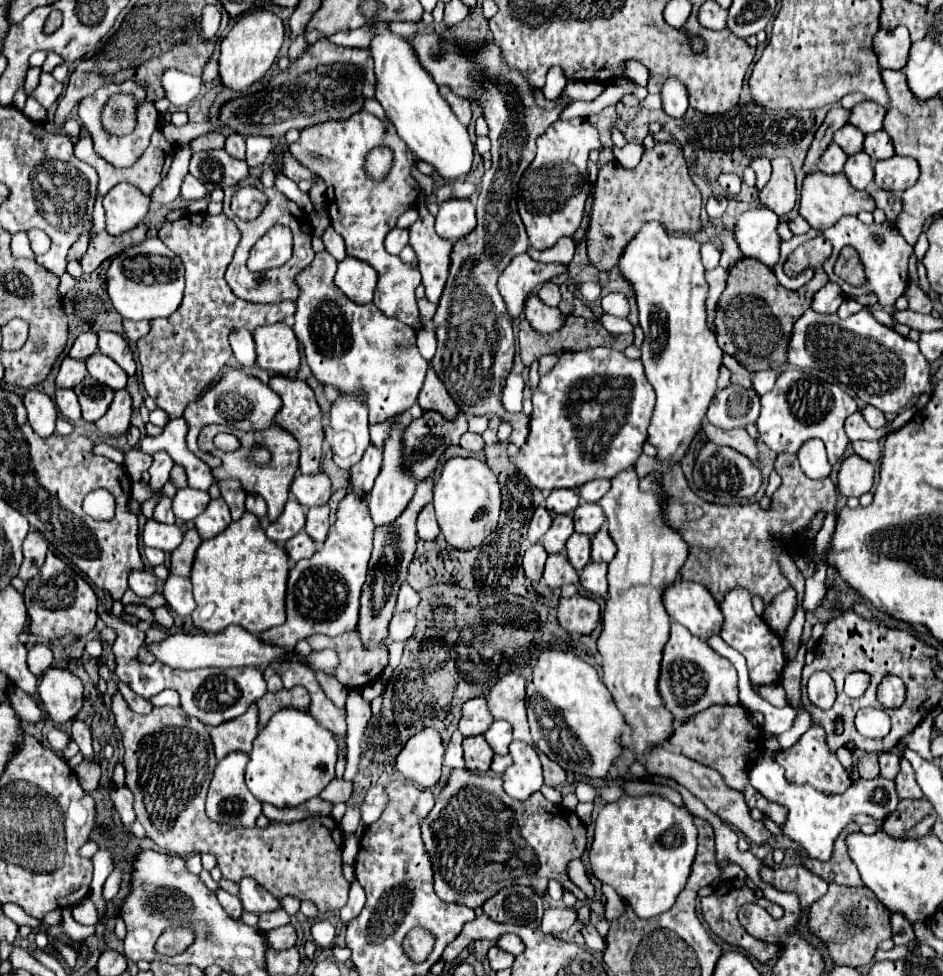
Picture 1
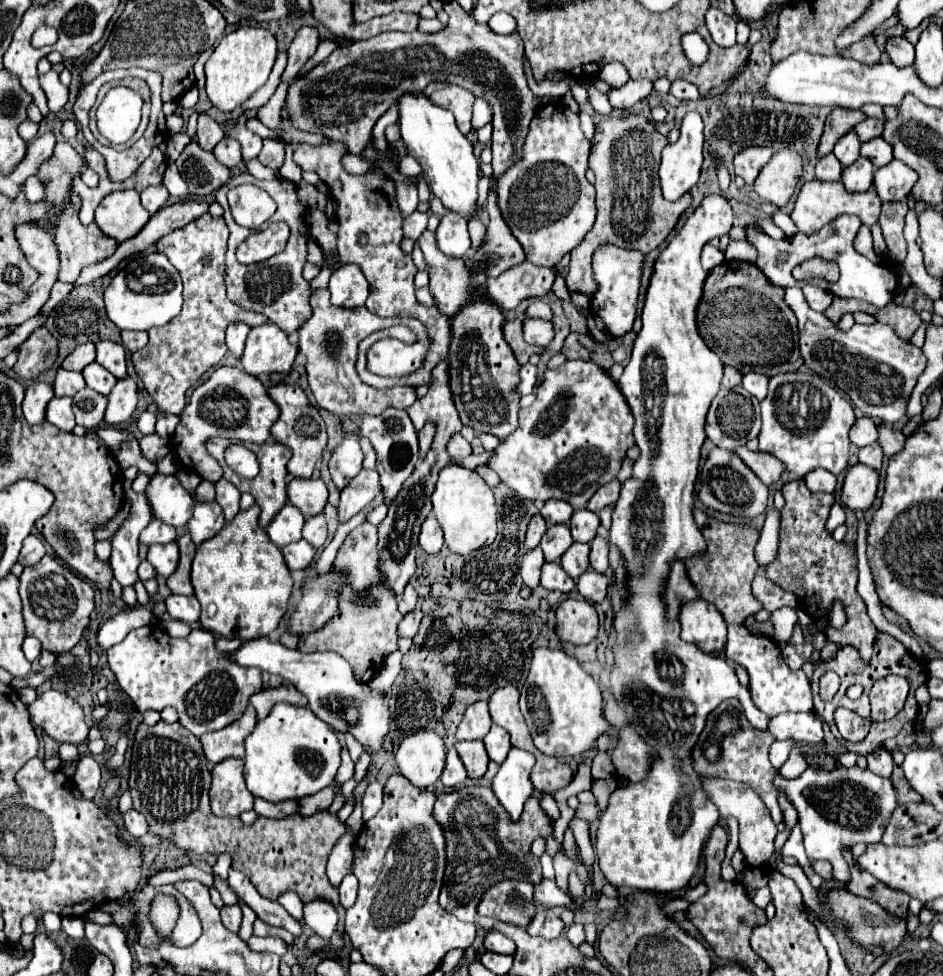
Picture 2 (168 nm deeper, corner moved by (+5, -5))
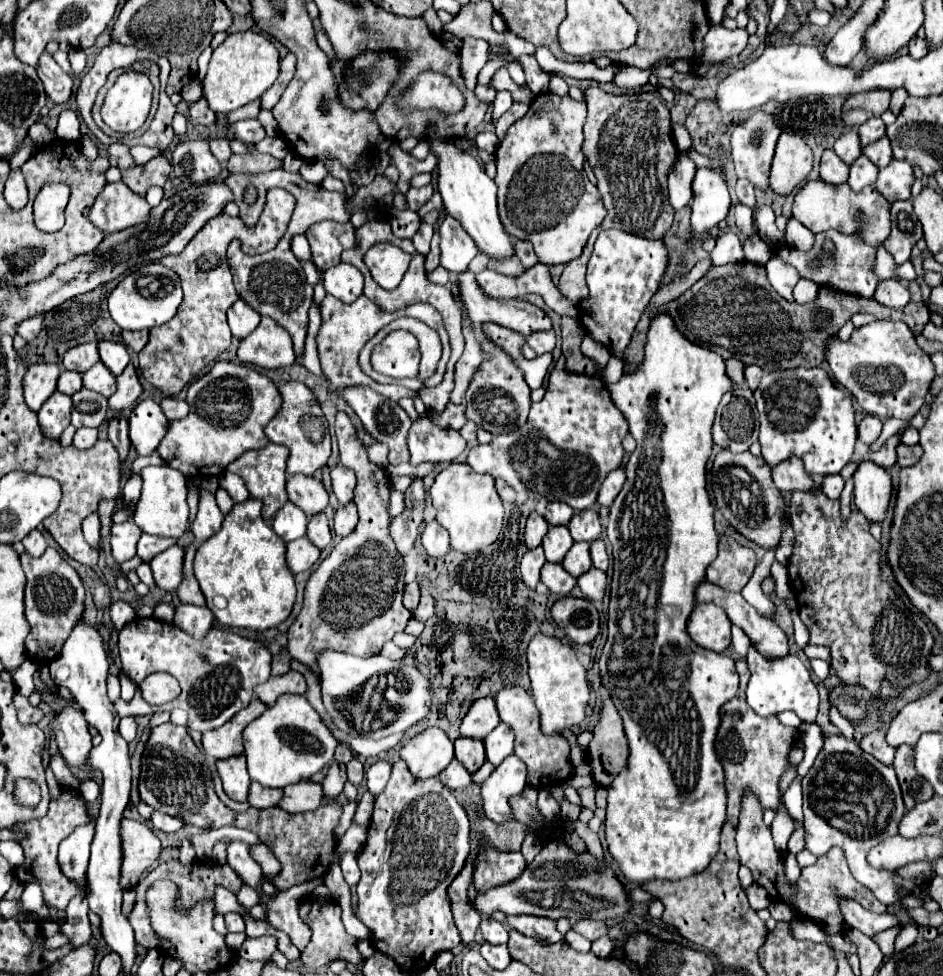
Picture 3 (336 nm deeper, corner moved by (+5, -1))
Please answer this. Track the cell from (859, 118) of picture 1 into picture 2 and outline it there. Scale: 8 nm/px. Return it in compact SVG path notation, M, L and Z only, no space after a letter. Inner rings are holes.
M867 118L867 120L863 120L863 122L859 122L859 124L855 126L855 132L857 132L857 136L859 136L861 142L873 140L873 138L881 136L881 132L883 132L883 122L881 122L881 120L875 120L875 118Z

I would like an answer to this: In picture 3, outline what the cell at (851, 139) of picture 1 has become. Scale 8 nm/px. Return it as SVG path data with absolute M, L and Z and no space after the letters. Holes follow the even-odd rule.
M849 128L845 134L841 134L841 138L835 142L833 150L845 164L853 164L857 160L857 156L861 154L861 142L857 136L857 128Z

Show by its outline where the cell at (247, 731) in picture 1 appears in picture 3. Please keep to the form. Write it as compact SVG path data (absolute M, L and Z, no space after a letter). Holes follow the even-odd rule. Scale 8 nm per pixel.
M253 698L251 704L239 712L239 716L233 716L223 728L217 728L215 732L203 734L203 752L215 760L219 758L231 758L237 754L243 754L243 740L241 734L247 724L251 724L261 712L265 712L265 704L261 704L259 698Z

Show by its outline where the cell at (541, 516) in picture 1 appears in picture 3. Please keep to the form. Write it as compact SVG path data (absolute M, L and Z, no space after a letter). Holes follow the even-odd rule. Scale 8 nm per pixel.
M531 512L531 516L527 518L527 526L525 526L525 544L527 548L535 548L541 544L543 536L547 534L547 520L543 516L539 516L537 512Z

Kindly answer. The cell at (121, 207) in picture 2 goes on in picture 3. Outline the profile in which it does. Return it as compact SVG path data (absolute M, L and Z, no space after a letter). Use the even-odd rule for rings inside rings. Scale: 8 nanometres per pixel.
M113 182L97 196L89 220L105 234L111 234L147 222L149 210L151 206L143 196L131 192L123 182Z

